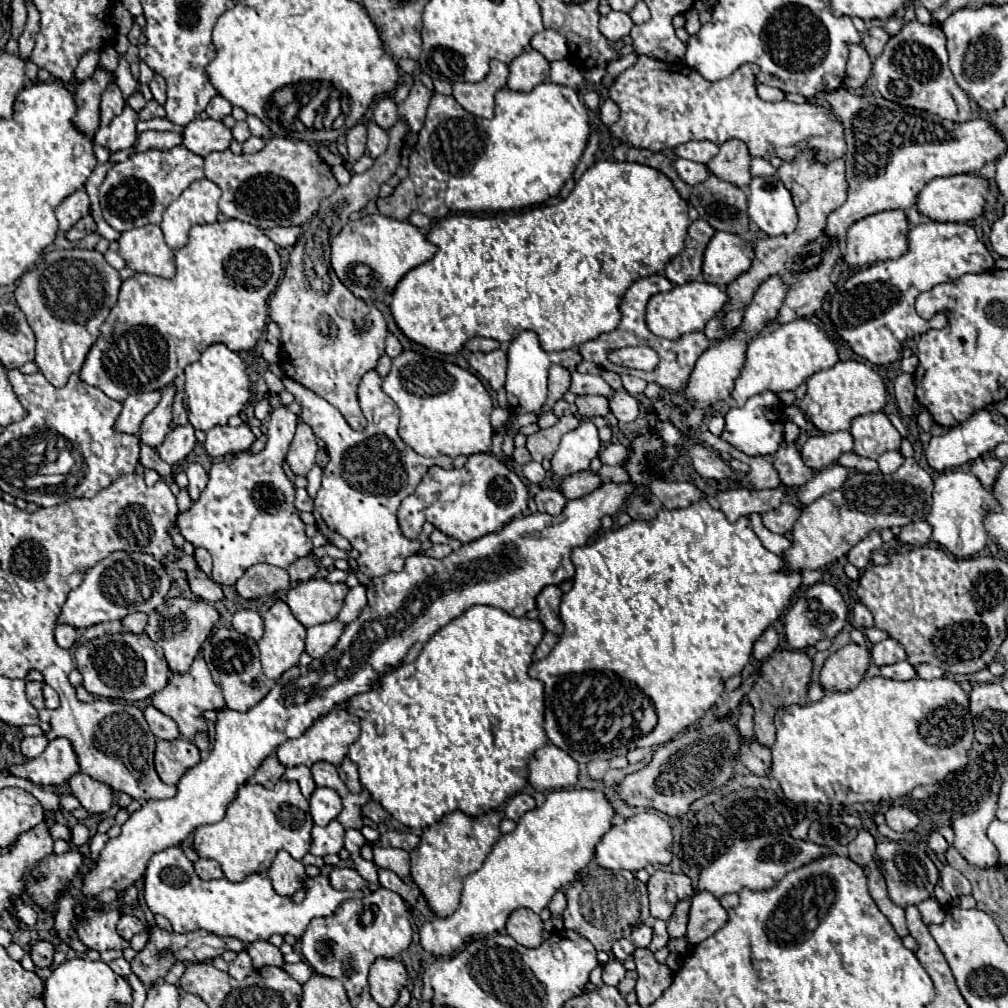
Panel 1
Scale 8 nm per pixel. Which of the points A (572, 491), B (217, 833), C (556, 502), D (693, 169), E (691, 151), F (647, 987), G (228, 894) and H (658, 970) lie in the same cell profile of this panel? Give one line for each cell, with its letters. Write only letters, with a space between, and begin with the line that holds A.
A
B
C
D
E
F H
G

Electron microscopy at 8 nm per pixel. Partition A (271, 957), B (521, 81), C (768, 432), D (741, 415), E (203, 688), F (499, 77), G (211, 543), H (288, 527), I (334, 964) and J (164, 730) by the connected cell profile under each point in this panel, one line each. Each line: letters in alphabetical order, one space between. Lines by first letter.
A
B
C D
E
F
G H
I
J

